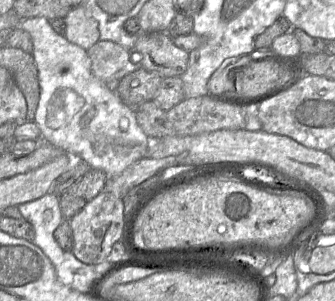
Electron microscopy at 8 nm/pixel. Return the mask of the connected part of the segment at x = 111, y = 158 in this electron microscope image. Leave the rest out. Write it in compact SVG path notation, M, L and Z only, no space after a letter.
M44 17L23 19L17 28L28 32L33 42L40 84L40 99L34 116L42 140L61 148L74 159L86 161L91 168L104 171L108 177L121 174L128 166L146 156L148 136L137 122L134 108L125 104L117 93L92 72L87 50L68 41L52 28Z

